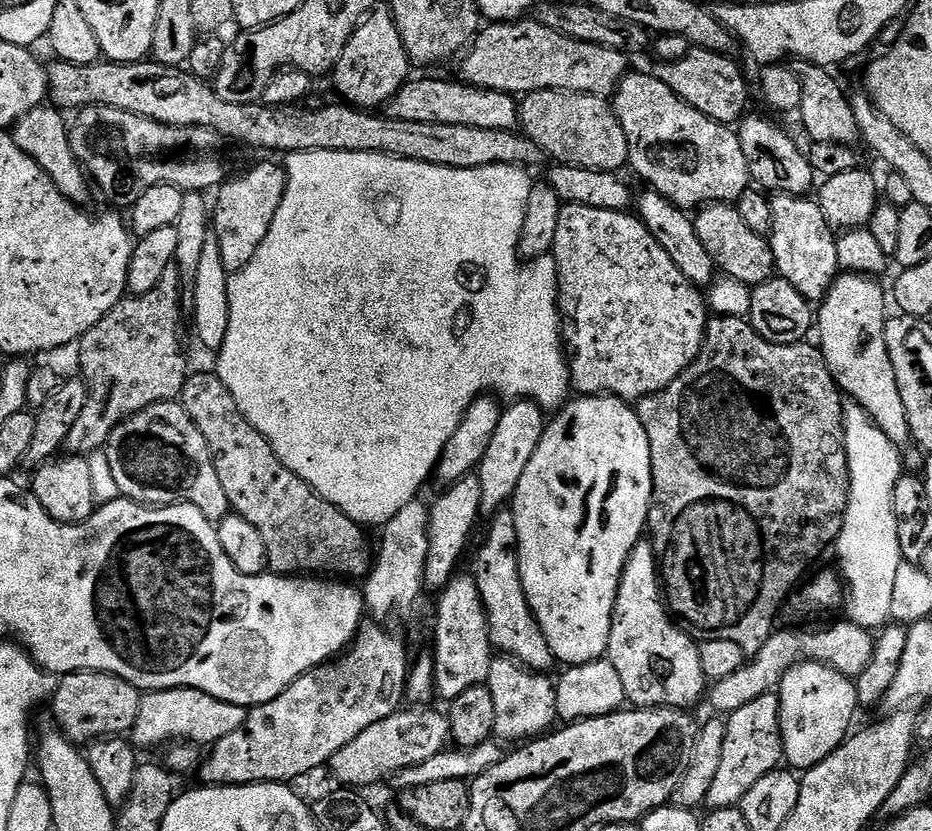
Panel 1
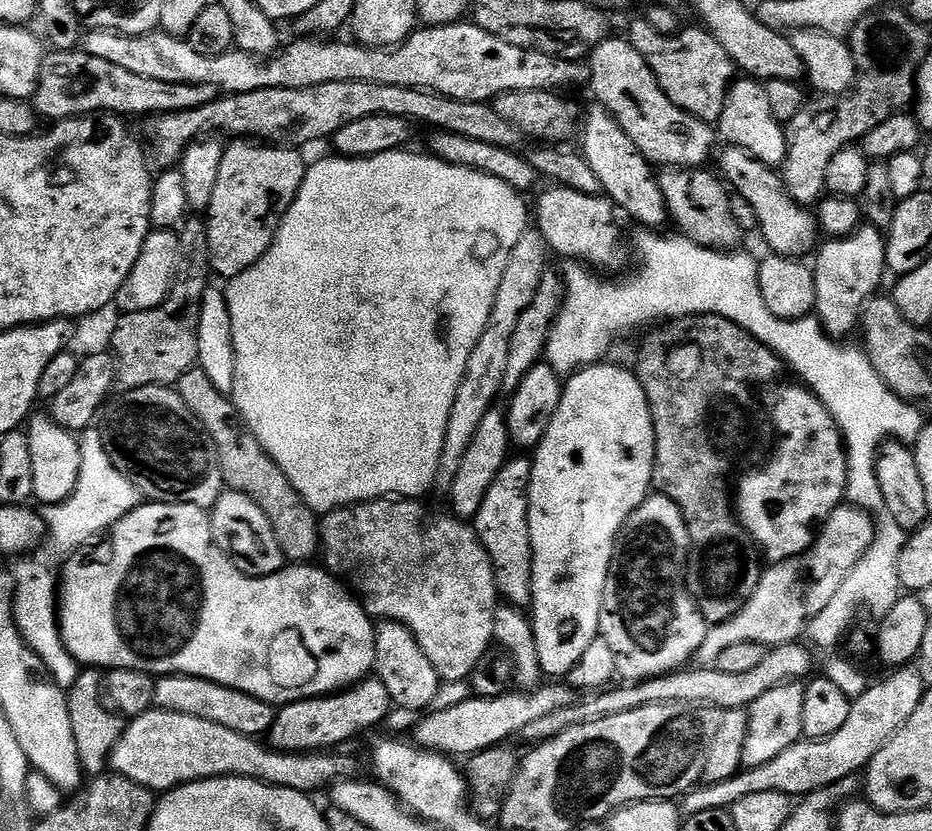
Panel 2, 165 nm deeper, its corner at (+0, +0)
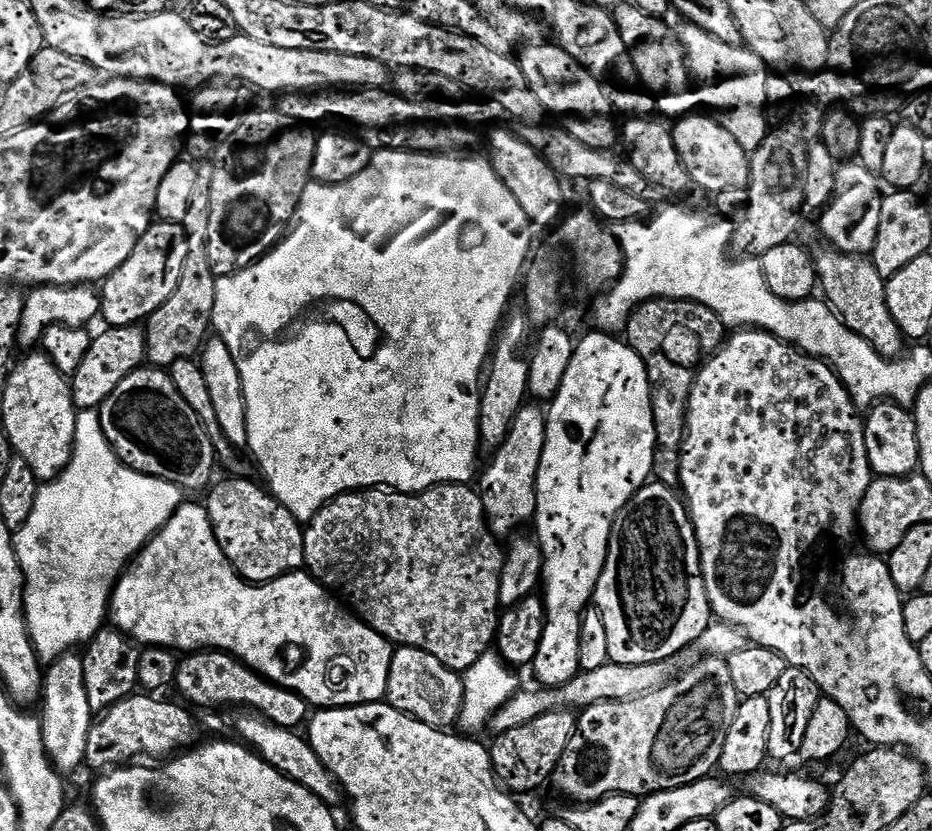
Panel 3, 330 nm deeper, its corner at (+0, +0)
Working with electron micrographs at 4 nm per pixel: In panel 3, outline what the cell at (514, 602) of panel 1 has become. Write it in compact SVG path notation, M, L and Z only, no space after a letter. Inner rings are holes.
M532 402L525 403L510 422L510 430L502 446L495 449L493 456L496 457L489 462L485 472L483 469L479 473L480 501L488 527L497 537L504 536L507 532L515 533L515 528L523 520L531 521L536 515L536 479L538 466L542 462L542 450L546 446L547 425L545 409Z

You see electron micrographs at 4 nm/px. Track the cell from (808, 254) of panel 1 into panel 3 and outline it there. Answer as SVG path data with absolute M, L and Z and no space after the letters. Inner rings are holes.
M696 115L679 117L672 128L672 144L676 148L676 157L690 174L693 185L697 189L705 188L709 194L735 188L747 189L750 156L744 151L744 145L736 141L736 136L730 134L727 128L720 125L719 119L711 115Z

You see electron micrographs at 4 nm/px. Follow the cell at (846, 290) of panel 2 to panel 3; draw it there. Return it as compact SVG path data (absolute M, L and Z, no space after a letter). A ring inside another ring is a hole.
M844 162L836 169L836 185L832 200L819 213L820 232L829 240L831 247L848 256L864 256L871 253L874 238L878 238L878 218L882 215L881 181L877 173L866 170L859 162Z

